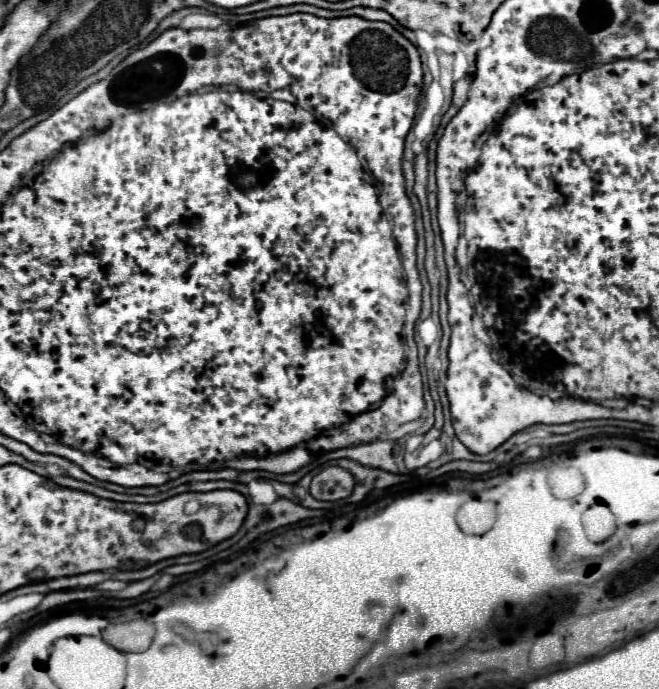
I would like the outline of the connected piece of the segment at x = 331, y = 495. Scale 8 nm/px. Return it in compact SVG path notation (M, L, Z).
M325 467L311 481L311 495L321 501L345 499L353 491L353 475L341 467Z

